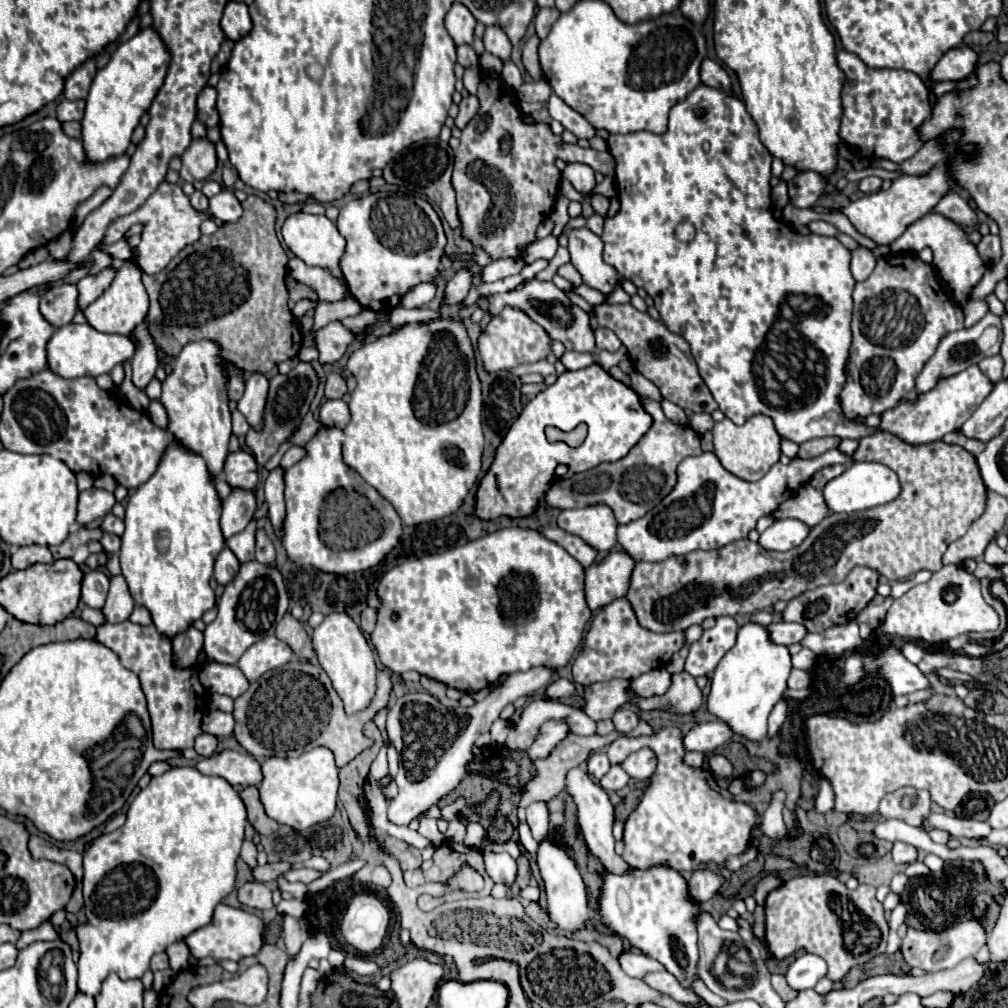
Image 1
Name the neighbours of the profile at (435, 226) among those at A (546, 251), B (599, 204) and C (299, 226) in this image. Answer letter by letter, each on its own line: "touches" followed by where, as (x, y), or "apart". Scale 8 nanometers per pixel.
A: apart
B: apart
C: touches (343, 251)

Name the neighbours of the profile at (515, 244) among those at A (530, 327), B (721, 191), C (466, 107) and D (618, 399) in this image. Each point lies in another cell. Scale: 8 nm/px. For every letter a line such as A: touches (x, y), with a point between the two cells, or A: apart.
A: apart
B: touches (614, 161)
C: touches (475, 113)
D: apart

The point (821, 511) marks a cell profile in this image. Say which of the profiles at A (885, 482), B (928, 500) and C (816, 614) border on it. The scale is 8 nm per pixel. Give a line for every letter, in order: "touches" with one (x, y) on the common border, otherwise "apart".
A: touches (825, 501)
B: touches (821, 521)
C: apart

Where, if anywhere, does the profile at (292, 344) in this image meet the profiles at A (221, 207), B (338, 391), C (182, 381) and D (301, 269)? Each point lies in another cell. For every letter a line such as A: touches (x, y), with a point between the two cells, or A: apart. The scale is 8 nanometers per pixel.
A: touches (239, 217)
B: apart
C: touches (198, 340)
D: touches (287, 267)

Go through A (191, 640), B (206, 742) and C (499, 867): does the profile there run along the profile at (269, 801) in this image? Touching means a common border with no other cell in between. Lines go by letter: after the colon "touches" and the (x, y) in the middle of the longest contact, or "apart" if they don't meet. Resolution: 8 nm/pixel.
A: apart
B: apart
C: apart

